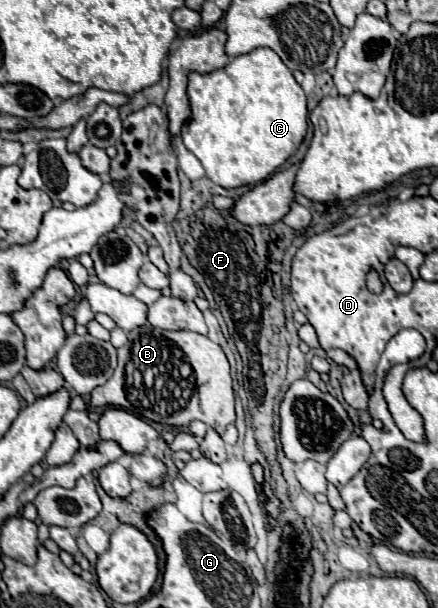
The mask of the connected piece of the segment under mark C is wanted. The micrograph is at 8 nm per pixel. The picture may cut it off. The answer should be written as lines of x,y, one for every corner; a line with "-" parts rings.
254,49
228,61
226,67
188,77
188,95
192,117
182,129
184,145
200,159
206,177
220,187
234,189
244,185
256,185
266,181
288,157
296,153
308,131
309,111
307,97
292,71
272,49

